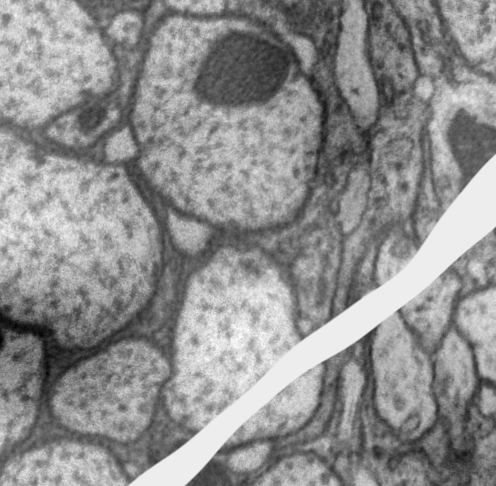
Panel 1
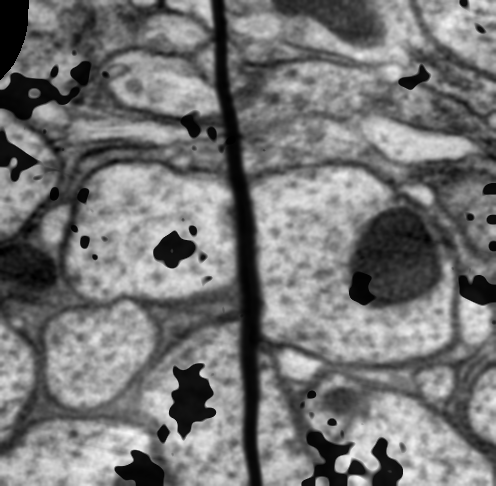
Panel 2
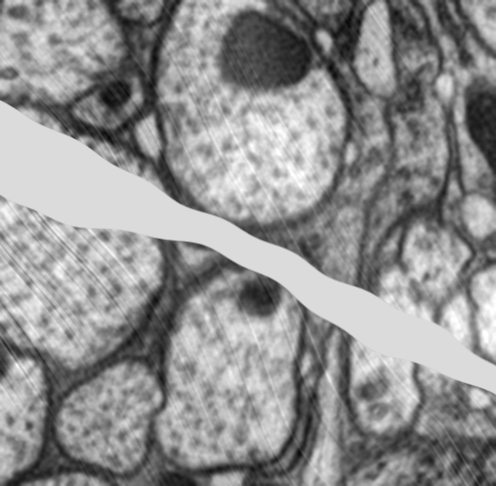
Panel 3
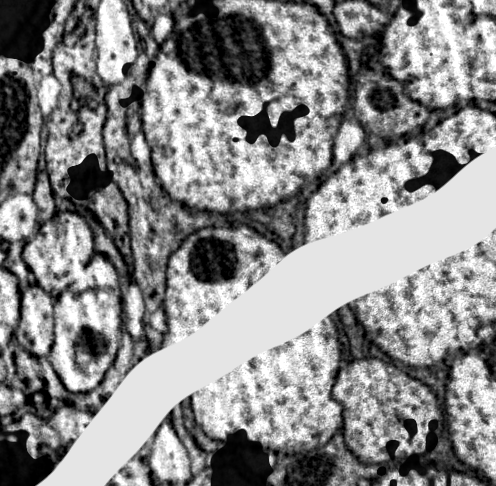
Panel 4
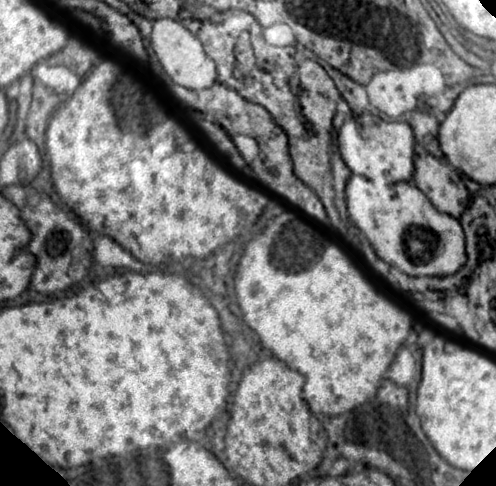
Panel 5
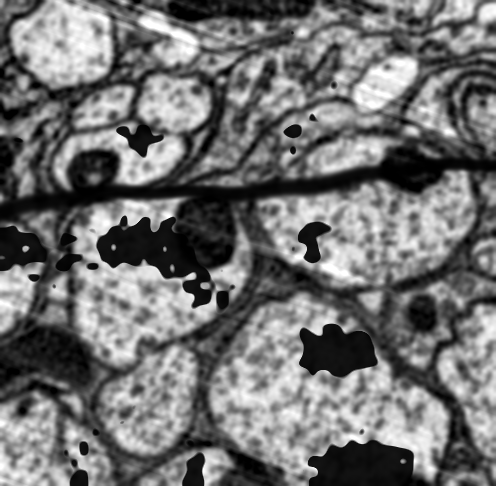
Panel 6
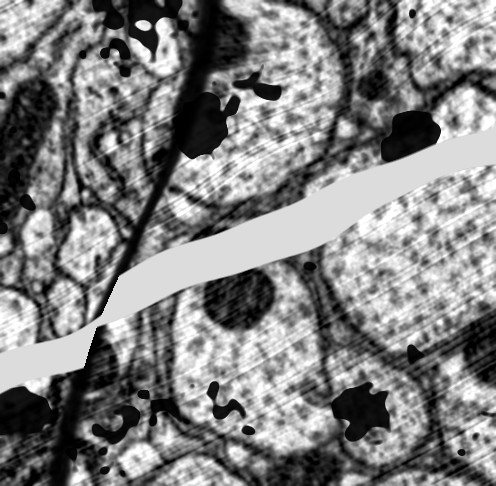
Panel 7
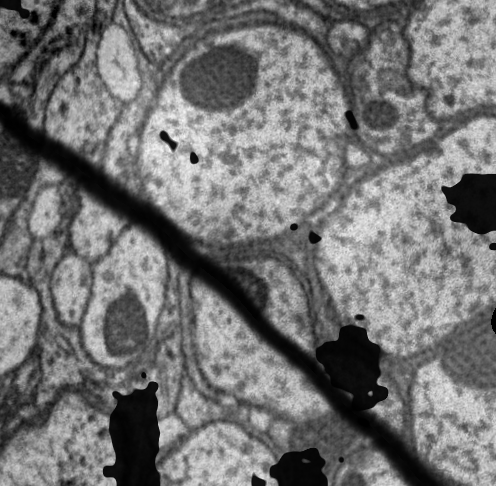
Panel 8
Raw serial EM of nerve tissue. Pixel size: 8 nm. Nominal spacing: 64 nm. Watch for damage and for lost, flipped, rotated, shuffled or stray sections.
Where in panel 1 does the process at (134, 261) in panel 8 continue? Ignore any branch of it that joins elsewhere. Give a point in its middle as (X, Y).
(401, 372)

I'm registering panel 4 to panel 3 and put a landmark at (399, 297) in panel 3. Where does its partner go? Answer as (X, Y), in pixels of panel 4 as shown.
(91, 296)

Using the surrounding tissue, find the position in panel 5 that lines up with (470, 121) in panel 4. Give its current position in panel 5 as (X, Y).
(12, 328)

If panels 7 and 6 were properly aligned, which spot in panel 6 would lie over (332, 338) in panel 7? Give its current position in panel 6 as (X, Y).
(201, 342)

